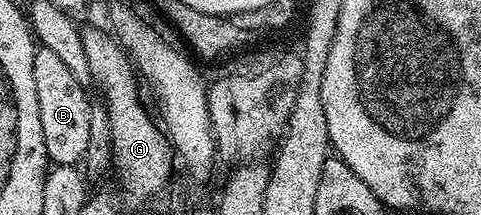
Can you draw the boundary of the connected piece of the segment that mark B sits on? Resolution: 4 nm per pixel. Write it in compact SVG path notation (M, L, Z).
M42 47L36 48L33 55L33 83L37 87L37 107L41 111L41 131L45 135L48 162L78 166L85 155L85 147L89 147L89 115L93 101L87 98L88 90L74 78L73 71L65 67L57 54Z

